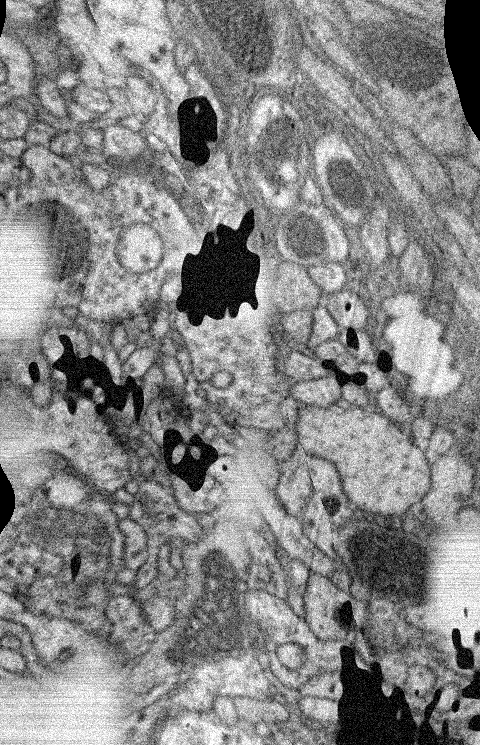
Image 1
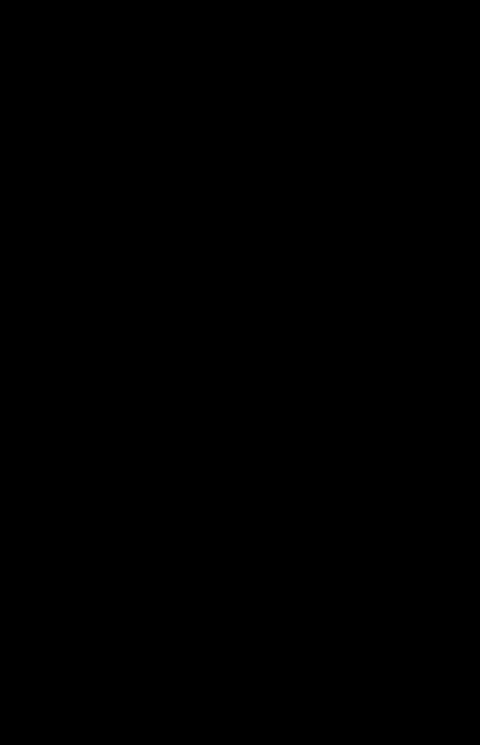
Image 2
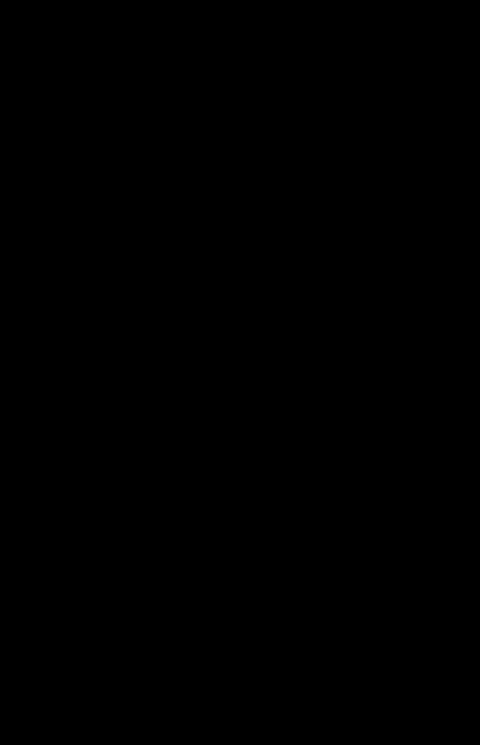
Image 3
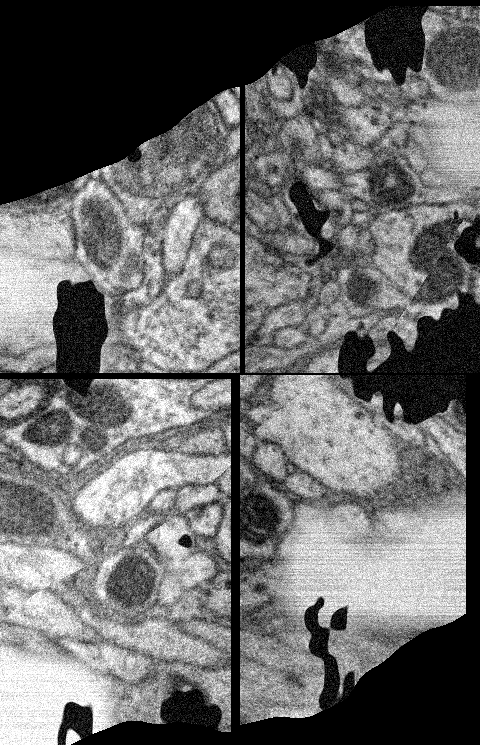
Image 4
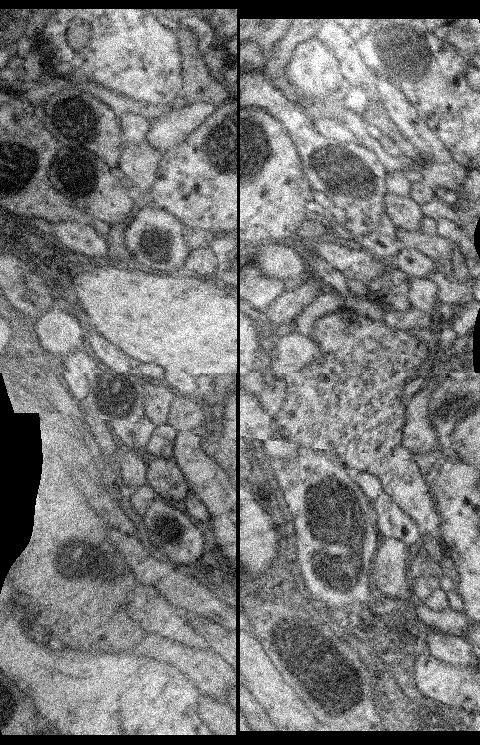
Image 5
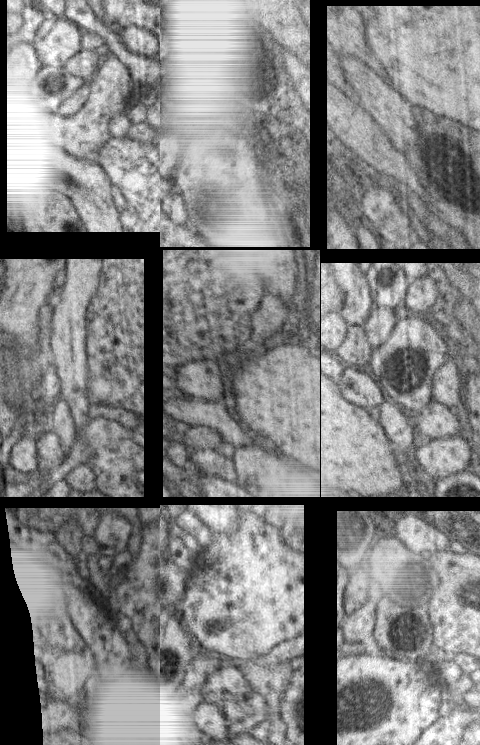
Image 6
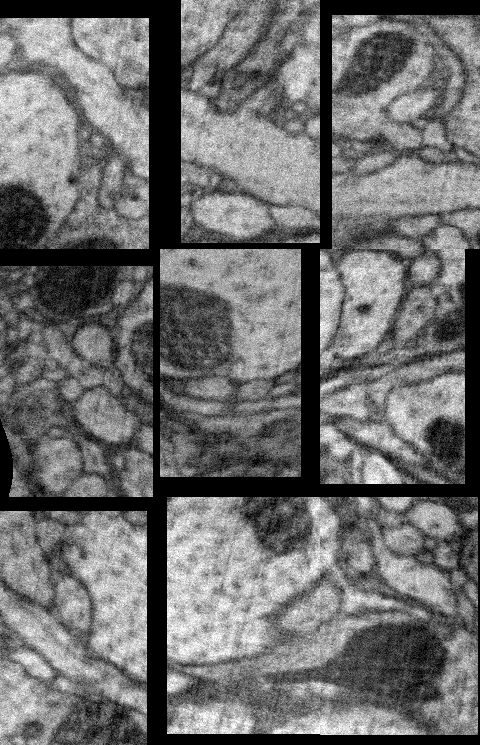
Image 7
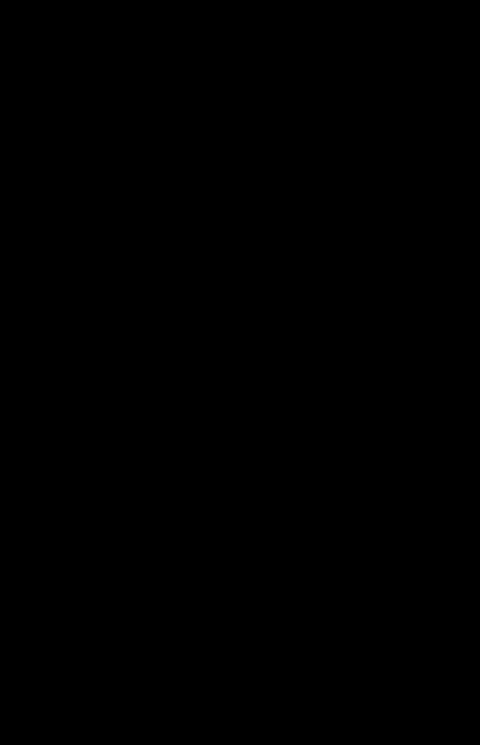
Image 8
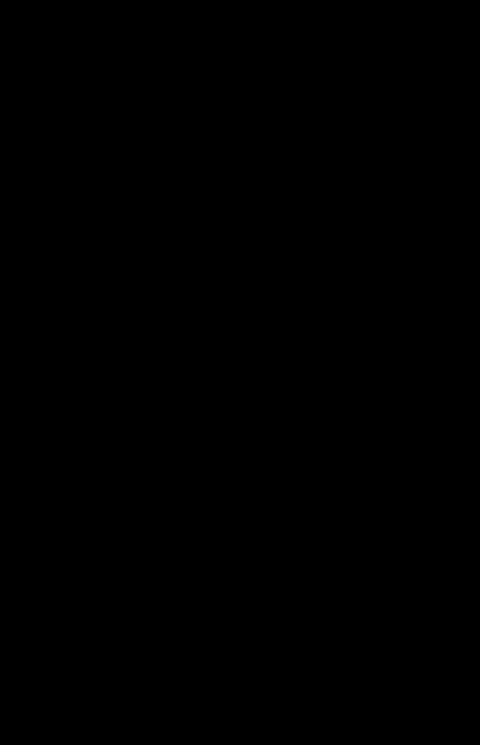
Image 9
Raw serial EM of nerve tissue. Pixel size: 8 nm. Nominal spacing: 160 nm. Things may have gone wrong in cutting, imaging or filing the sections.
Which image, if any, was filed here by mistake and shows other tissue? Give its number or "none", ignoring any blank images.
7

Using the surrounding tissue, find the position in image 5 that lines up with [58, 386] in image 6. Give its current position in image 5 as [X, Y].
[446, 348]

